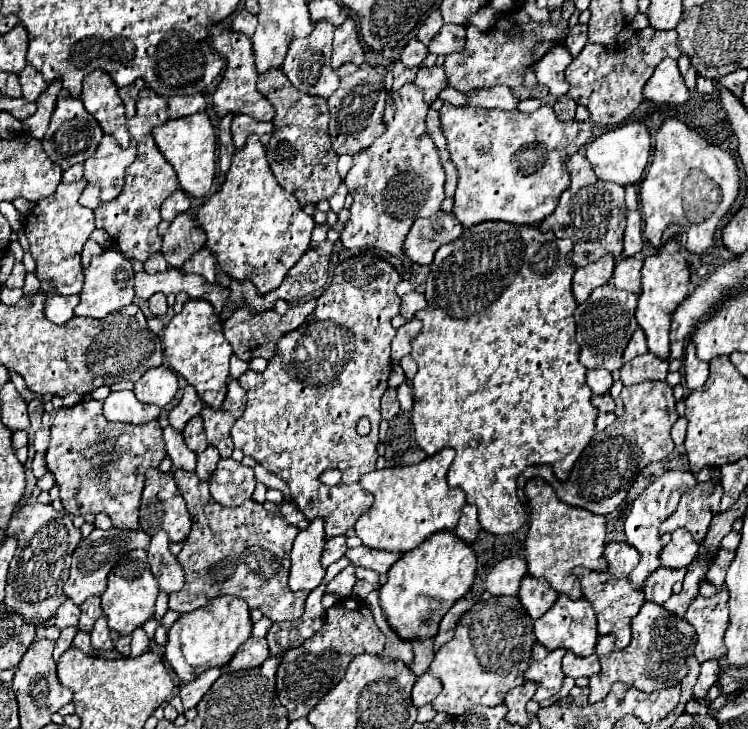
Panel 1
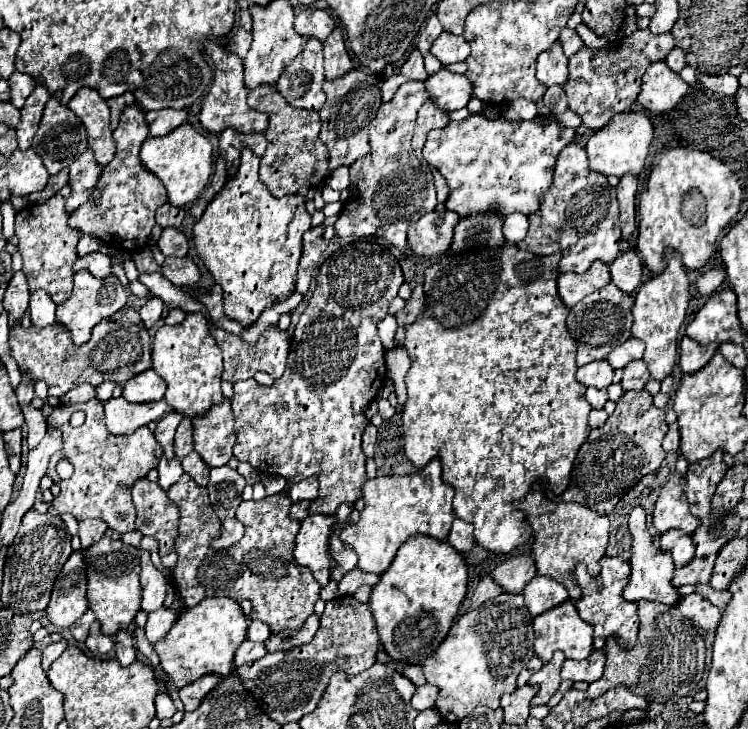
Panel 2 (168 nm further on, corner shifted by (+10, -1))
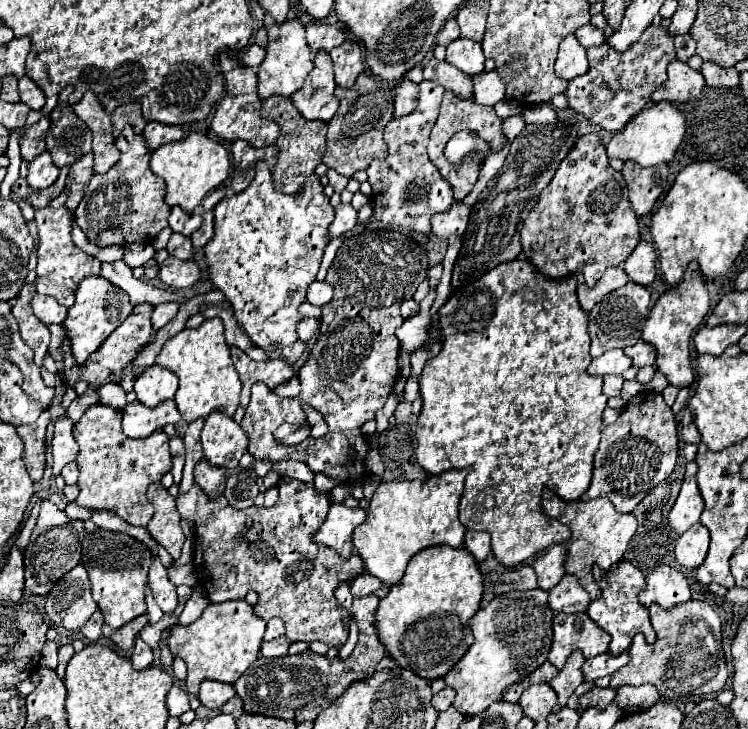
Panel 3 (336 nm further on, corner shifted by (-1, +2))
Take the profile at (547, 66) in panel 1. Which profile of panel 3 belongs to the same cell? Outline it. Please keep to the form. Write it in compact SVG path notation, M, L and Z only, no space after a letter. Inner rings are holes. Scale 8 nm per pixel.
M567 36L559 46L559 54L555 62L557 76L565 80L573 80L581 74L587 74L587 70L589 70L587 50L579 44L575 36Z

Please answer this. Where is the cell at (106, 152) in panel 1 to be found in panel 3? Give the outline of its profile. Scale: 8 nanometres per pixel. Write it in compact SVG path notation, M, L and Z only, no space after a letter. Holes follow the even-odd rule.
M81 156L77 162L73 162L69 166L69 176L67 176L67 190L69 190L69 198L67 198L67 208L75 210L81 202L81 186L89 182L89 178L93 176L93 156Z

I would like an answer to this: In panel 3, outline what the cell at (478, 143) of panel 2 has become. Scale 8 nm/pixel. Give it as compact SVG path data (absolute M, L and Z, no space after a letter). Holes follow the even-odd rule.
M459 132L455 134L455 138L451 138L451 142L445 146L445 156L449 162L459 162L463 160L465 156L475 156L479 152L485 152L489 154L489 148L487 144L483 144L483 140L475 138L475 134L471 132Z

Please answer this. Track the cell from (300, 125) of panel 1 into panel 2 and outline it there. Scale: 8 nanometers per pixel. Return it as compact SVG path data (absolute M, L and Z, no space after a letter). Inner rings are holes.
M260 85L248 93L248 105L256 111L264 111L270 117L270 125L266 129L268 147L264 157L260 159L260 181L270 189L274 197L292 195L300 187L320 187L324 177L330 175L328 169L328 149L318 141L320 119L316 111L306 111L292 107L276 87ZM268 89L268 93L264 93Z

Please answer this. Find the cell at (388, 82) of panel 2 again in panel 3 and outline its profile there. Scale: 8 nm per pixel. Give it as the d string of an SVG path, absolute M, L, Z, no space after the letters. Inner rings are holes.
M403 80L401 86L395 90L394 117L401 118L401 116L411 114L417 106L417 96L419 96L419 86L411 80Z

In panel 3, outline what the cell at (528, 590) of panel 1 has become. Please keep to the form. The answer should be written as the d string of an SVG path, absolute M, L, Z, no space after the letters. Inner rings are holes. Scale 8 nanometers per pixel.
M565 574L563 580L553 590L549 590L549 602L555 612L577 614L587 610L591 598L573 574Z

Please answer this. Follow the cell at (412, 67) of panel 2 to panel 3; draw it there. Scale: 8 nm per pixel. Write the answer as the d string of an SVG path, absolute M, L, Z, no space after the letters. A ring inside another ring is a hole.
M429 60L423 68L423 78L435 84L441 84L445 90L451 90L461 100L473 100L473 80L469 74L463 74L449 62Z

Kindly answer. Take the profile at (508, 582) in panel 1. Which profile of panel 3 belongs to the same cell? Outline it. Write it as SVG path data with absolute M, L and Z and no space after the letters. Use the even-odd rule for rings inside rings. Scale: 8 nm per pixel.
M557 544L533 562L535 572L539 572L539 588L549 592L559 584L559 580L565 576L565 558L567 544Z

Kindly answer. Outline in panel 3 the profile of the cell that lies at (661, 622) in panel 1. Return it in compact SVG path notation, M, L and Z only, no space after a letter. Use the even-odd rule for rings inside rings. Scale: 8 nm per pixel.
M689 600L683 606L675 606L675 610L663 610L661 606L651 606L649 614L655 616L655 632L657 632L657 642L655 644L647 644L643 636L637 636L635 642L631 644L629 650L629 664L619 668L613 676L611 676L611 688L619 688L619 686L639 686L639 684L653 684L657 686L657 692L661 694L661 698L667 698L675 704L687 704L687 702L699 702L701 698L709 698L713 694L717 694L719 690L723 690L729 672L725 666L725 656L723 656L723 644L721 644L721 620L717 616L717 612L707 604L707 602L699 602L699 600Z

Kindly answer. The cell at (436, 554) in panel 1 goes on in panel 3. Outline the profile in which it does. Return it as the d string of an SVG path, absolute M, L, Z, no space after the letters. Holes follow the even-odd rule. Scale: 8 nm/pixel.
M433 546L431 550L421 550L407 566L403 580L391 586L389 594L379 602L377 608L377 634L385 644L389 658L393 658L401 668L419 674L425 680L443 678L453 666L463 658L463 654L473 644L469 620L477 614L483 596L483 578L477 568L475 558L467 554L465 548Z

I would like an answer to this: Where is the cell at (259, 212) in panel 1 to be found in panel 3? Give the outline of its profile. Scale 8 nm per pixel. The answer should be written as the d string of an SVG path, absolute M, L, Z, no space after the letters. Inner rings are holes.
M265 162L257 168L257 174L247 190L231 198L223 198L215 206L215 236L205 246L205 262L209 268L209 280L221 290L235 310L239 324L245 328L253 344L265 352L273 352L279 346L289 346L299 340L297 324L303 320L299 306L305 302L307 286L315 280L323 250L329 244L329 226L335 218L335 208L323 192L319 176L307 178L295 194L281 194L273 190L271 170Z

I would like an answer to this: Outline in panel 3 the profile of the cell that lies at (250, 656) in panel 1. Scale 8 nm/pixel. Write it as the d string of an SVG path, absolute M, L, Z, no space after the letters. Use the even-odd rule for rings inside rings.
M281 636L281 638L271 640L271 642L263 642L263 646L261 646L261 656L265 656L265 658L285 656L287 650L289 650L289 644L291 644L291 640L289 640L287 636Z

